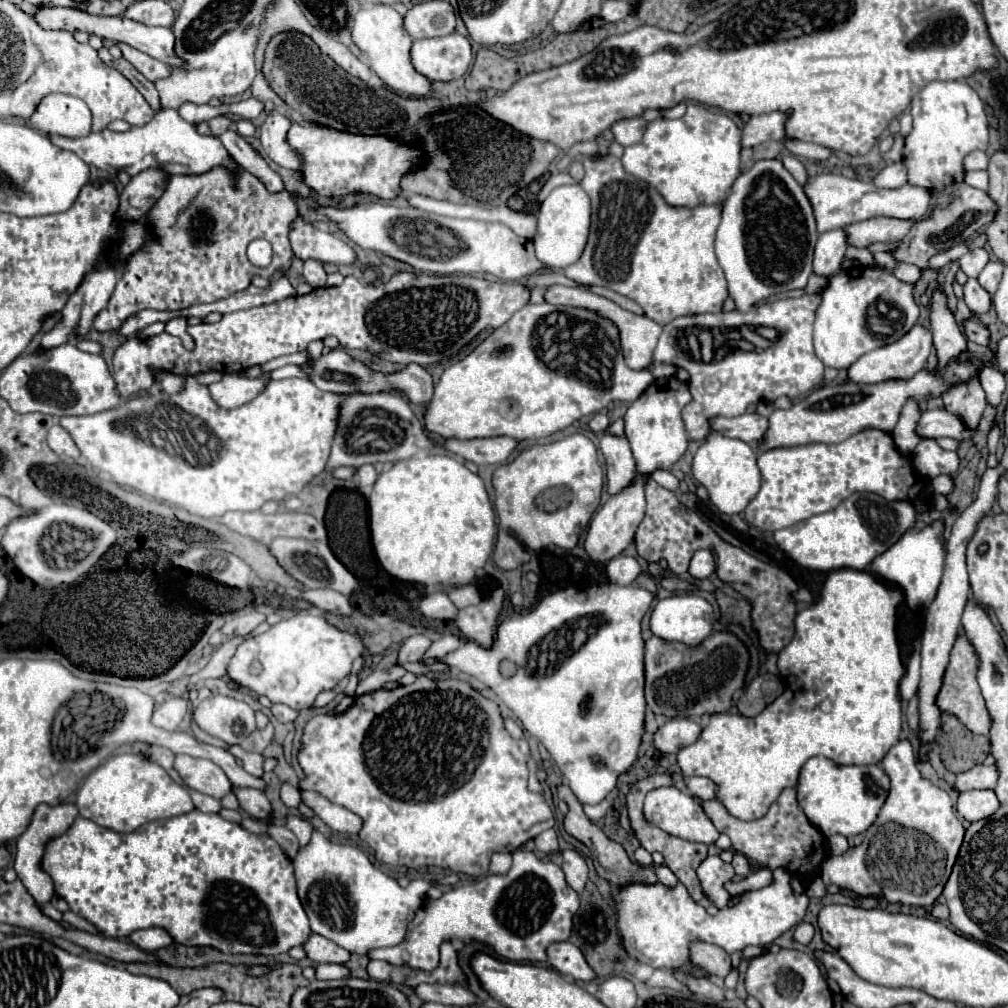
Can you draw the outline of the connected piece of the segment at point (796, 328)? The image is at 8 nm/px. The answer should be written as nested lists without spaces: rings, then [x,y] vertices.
[[[805,294],[801,298],[785,298],[771,304],[761,304],[747,314],[739,314],[737,310],[733,310],[717,314],[681,316],[663,326],[663,334],[653,352],[651,366],[673,364],[675,368],[683,368],[689,372],[689,390],[693,400],[683,408],[683,422],[691,440],[703,440],[709,434],[707,420],[713,416],[739,416],[747,410],[749,404],[757,404],[761,400],[773,402],[779,396],[789,396],[797,400],[823,382],[825,366],[815,356],[811,338],[819,304],[819,294]]]

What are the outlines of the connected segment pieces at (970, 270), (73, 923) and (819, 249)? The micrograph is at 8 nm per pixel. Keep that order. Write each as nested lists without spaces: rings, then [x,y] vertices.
[[[973,248],[971,252],[967,252],[965,256],[959,258],[959,268],[969,276],[969,278],[977,278],[979,272],[985,268],[985,264],[989,262],[989,254],[983,248]]]
[[[70,910],[63,914],[62,921],[65,924],[68,923],[73,928],[87,931],[92,934],[98,934],[98,930],[96,929],[94,925],[92,925],[90,922],[88,922],[84,918],[79,917],[79,915],[75,914],[74,912]]]
[[[829,230],[823,232],[815,246],[815,260],[813,260],[813,274],[817,276],[833,276],[841,270],[841,262],[845,258],[847,242],[843,230]]]

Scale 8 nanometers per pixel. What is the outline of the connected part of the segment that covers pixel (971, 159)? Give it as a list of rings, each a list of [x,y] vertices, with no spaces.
[[[975,150],[965,158],[965,170],[987,170],[987,154],[983,150]]]

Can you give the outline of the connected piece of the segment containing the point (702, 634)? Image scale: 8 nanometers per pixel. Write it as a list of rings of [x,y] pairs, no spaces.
[[[669,596],[657,600],[651,610],[651,632],[657,638],[683,644],[701,644],[713,630],[713,608],[711,604],[697,596]]]

